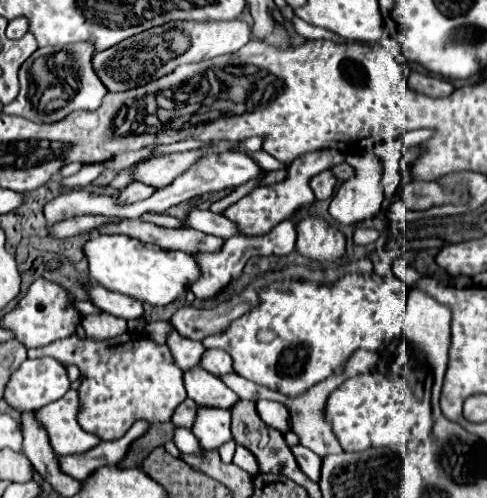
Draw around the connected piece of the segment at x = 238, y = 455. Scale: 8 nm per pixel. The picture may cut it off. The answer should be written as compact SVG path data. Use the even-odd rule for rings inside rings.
M236 445L236 453L234 453L234 459L232 459L234 465L238 465L240 469L248 471L250 475L256 475L258 473L258 467L256 467L256 459L252 453L248 453L248 449Z

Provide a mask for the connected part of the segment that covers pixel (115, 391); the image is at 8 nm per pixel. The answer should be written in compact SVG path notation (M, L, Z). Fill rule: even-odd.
M126 331L118 337L94 341L72 333L72 337L54 341L46 347L28 349L28 357L52 357L62 365L78 365L82 371L82 383L78 387L78 421L82 429L98 435L102 441L120 439L140 419L148 423L170 421L174 409L186 399L184 373L176 361L172 361L168 345L158 345L146 335Z

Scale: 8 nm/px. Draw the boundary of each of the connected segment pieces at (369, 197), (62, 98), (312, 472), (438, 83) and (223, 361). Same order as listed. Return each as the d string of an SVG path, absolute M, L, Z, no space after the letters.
M348 155L346 163L354 169L354 175L338 187L338 191L336 191L336 195L330 203L330 215L340 225L352 225L352 223L374 217L380 211L380 205L382 205L382 199L384 199L384 191L382 191L382 185L380 185L384 167L382 167L382 163L376 155Z
M86 41L64 47L36 49L20 67L22 89L18 97L10 105L4 105L2 113L20 115L36 123L54 123L76 109L98 109L108 89L102 85L102 81L96 77L96 71L92 69L94 53L94 45Z
M296 445L292 447L292 453L302 471L312 479L312 481L318 481L320 479L320 457L316 453L312 453L310 449L304 449L302 445Z
M412 73L410 75L410 89L424 93L424 95L432 95L432 97L448 97L454 87L450 81L440 79L440 77L430 77L430 75L422 75L422 73Z
M206 349L204 357L200 359L200 365L218 377L224 373L232 373L232 357L222 349Z

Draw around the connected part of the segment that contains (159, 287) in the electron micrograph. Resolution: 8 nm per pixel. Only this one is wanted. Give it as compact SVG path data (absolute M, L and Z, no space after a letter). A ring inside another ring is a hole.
M123 234L92 235L82 251L88 259L90 277L96 283L150 305L172 303L188 289L188 285L192 285L200 277L198 265L192 257L188 257L188 253L160 249L152 243L142 243Z

